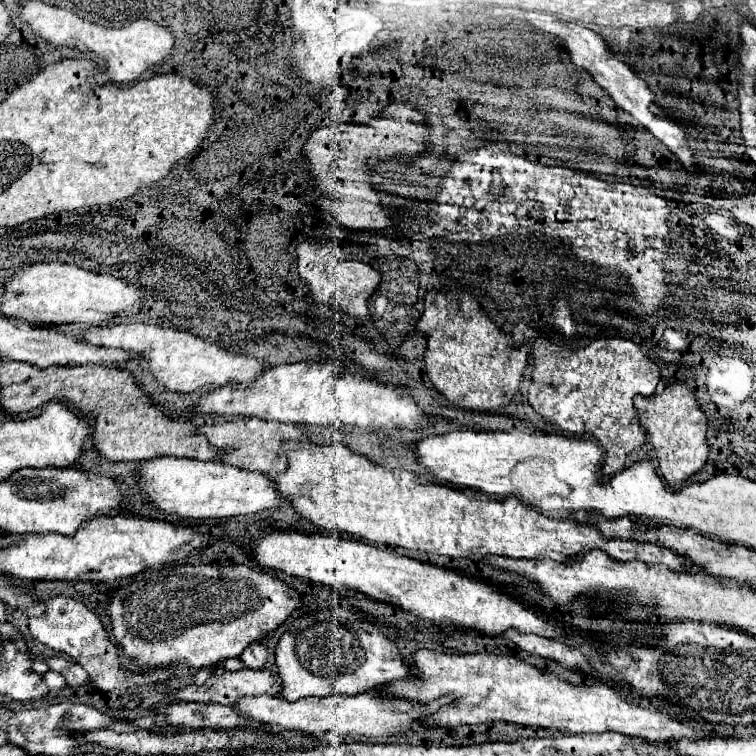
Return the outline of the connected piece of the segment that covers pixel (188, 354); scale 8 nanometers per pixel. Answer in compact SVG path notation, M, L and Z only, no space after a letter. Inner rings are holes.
M143 322L95 326L87 330L81 342L135 352L139 360L147 362L151 378L171 392L193 392L203 386L223 386L229 380L233 380L237 386L249 386L255 380L255 376L259 376L263 370L263 364L255 358L227 352L189 332L179 332L179 330L161 328L161 326L143 324Z

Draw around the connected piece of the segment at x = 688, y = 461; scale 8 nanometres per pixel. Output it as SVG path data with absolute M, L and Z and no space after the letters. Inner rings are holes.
M669 384L663 394L653 394L653 396L647 396L647 398L635 396L633 402L635 402L635 410L639 414L639 422L647 432L647 442L651 444L651 448L657 454L661 474L665 476L665 480L671 486L681 486L687 478L691 478L693 474L697 474L705 466L707 456L709 456L709 444L707 444L707 438L705 438L707 418L705 418L703 410L699 408L697 398L693 396L693 392L685 384Z

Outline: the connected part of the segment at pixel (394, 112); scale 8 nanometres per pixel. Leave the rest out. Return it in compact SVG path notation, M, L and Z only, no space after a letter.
M403 102L391 104L391 106L387 108L387 112L389 112L391 116L395 116L395 118L411 120L411 122L415 122L415 124L419 124L419 126L423 126L423 124L427 122L427 118L425 118L419 110L415 110L411 104L403 104Z

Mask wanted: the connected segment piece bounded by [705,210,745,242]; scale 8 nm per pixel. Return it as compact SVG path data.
M705 210L705 214L707 214L707 220L705 220L705 222L709 222L711 228L713 228L717 234L727 236L727 238L733 240L733 242L741 242L741 240L745 238L741 226L737 225L732 218L721 216L713 212L707 212L707 210Z

